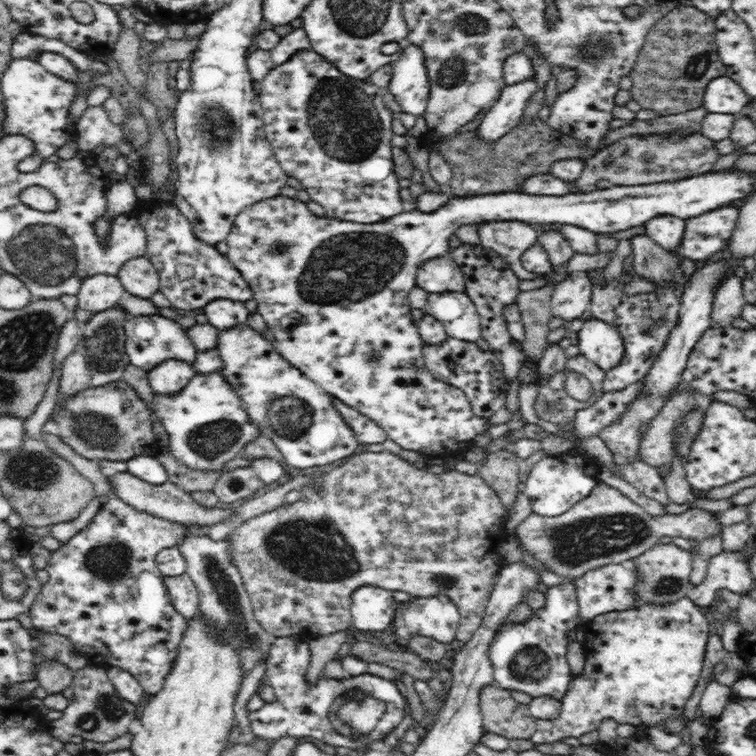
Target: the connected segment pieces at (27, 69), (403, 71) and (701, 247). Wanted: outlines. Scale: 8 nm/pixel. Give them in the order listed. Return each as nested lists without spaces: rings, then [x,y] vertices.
[[[34,58],[11,59],[1,76],[1,95],[5,107],[3,131],[8,135],[22,135],[34,143],[35,153],[18,162],[17,169],[22,173],[34,172],[42,162],[56,159],[56,152],[70,140],[75,139],[75,122],[68,115],[74,102],[78,84],[48,72]]]
[[[409,44],[401,51],[400,58],[391,65],[393,66],[393,71],[386,90],[394,95],[402,112],[414,114],[419,118],[426,112],[430,90],[428,73],[424,64],[424,53],[421,51],[419,45]]]
[[[728,205],[686,219],[682,242],[674,250],[674,255],[678,255],[680,262],[685,258],[704,260],[724,250],[738,217],[739,207]]]

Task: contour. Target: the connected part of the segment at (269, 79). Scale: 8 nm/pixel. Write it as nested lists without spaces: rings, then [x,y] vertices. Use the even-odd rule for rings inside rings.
[[[300,50],[288,62],[274,67],[260,81],[259,104],[273,155],[282,170],[300,180],[310,200],[321,204],[325,216],[360,224],[374,224],[402,212],[398,177],[392,163],[392,113],[382,102],[380,86],[342,74],[313,50]]]

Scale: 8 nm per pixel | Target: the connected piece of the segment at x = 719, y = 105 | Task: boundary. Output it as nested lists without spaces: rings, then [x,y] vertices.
[[[726,75],[712,79],[707,84],[702,99],[708,113],[733,115],[742,112],[751,100],[746,91]]]

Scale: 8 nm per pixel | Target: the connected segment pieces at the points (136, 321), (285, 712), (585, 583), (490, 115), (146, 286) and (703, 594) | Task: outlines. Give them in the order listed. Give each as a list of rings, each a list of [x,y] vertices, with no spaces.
[[[160,314],[132,317],[126,321],[124,332],[125,352],[130,364],[144,371],[150,371],[168,360],[184,361],[192,367],[199,356],[199,350],[188,337],[186,329],[178,321]]]
[[[297,635],[274,640],[265,662],[265,678],[277,699],[264,703],[260,710],[249,712],[248,719],[255,736],[270,741],[284,736],[313,736],[334,747],[366,749],[373,742],[383,741],[400,724],[405,716],[406,703],[400,708],[398,689],[392,682],[366,672],[343,679],[322,676],[310,685],[306,681],[310,659],[309,644],[301,642]]]
[[[624,560],[620,564],[592,568],[584,576],[573,579],[572,582],[576,585],[578,597],[579,616],[587,623],[596,618],[596,616],[606,614],[607,612],[636,608],[635,582],[638,579],[637,570],[631,560]]]
[[[535,78],[518,82],[518,84],[505,85],[501,89],[496,104],[487,109],[482,122],[475,129],[477,138],[490,142],[507,135],[520,122],[529,96],[537,90]]]
[[[146,256],[128,260],[118,271],[117,277],[134,297],[150,299],[159,291],[158,271]]]
[[[726,552],[710,558],[706,578],[689,591],[687,597],[699,607],[708,606],[715,592],[728,589],[735,593],[746,594],[752,588],[754,577],[751,575],[745,552]]]

